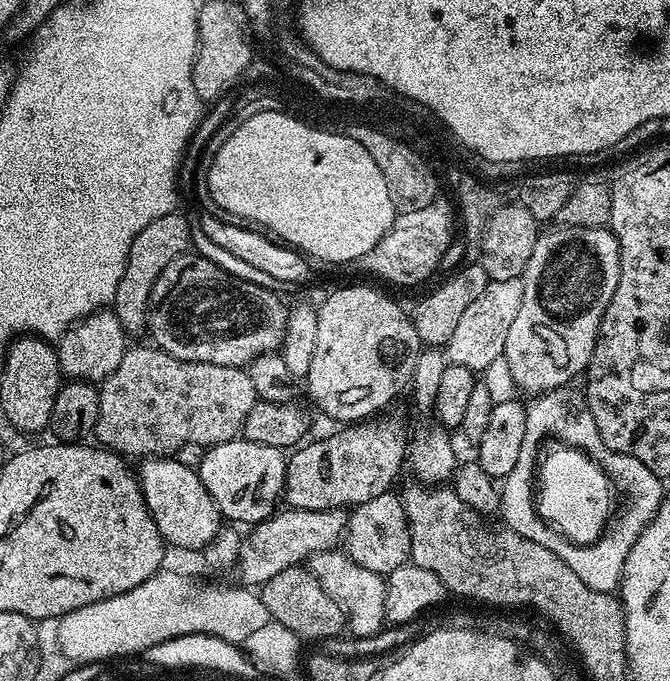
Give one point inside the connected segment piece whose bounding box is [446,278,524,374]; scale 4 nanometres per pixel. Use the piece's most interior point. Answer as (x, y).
(482, 331)

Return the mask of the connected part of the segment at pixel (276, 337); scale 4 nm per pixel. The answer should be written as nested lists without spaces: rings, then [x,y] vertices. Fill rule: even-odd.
[[[189,250],[183,256],[174,258],[174,262],[170,262],[154,282],[150,307],[146,313],[146,328],[147,331],[152,331],[152,336],[156,339],[153,340],[155,347],[186,362],[231,368],[244,368],[254,358],[277,351],[287,332],[289,305],[284,305],[284,300],[278,293],[271,292],[260,284],[239,280],[226,269],[219,268],[210,257],[195,256],[194,252]]]

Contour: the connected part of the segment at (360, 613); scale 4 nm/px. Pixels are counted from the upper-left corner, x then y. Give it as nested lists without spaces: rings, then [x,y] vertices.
[[[344,550],[314,554],[310,558],[310,570],[318,578],[322,590],[326,590],[326,594],[330,594],[330,598],[334,598],[334,602],[338,602],[344,611],[347,631],[353,637],[378,635],[381,632],[386,624],[386,580],[381,573],[358,566],[358,562],[354,562],[354,558]]]

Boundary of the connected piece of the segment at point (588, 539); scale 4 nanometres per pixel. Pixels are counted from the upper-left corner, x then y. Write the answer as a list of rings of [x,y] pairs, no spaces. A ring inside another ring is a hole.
[[[558,446],[543,457],[536,478],[537,511],[572,543],[592,544],[607,527],[612,483],[599,464],[581,450]]]

